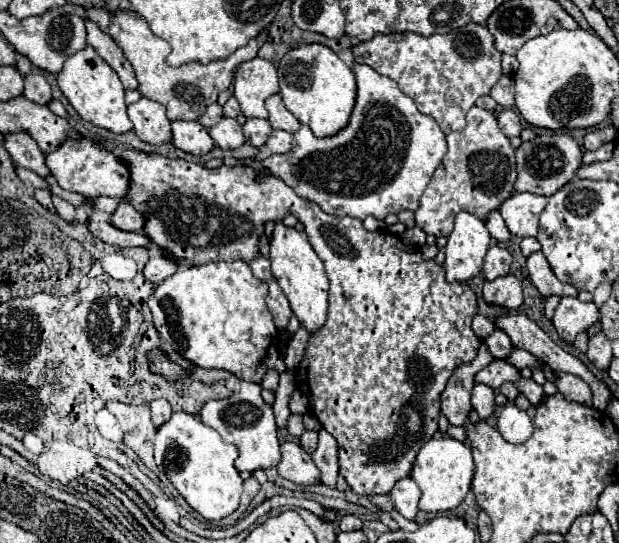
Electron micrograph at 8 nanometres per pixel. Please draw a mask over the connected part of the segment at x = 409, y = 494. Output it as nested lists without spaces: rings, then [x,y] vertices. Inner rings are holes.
[[[406,476],[402,480],[396,482],[396,486],[390,490],[390,498],[394,508],[408,520],[414,520],[416,512],[418,512],[418,498],[420,498],[420,488],[416,486],[416,482]]]

